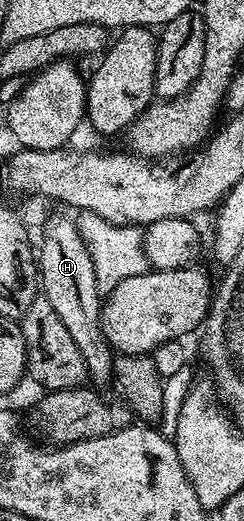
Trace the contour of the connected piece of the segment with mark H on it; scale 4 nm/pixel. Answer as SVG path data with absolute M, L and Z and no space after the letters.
M56 214L44 222L44 239L38 242L38 282L42 287L42 297L50 300L50 308L58 312L58 320L66 324L66 332L78 344L78 352L82 352L82 360L88 369L91 385L96 388L104 388L112 382L112 359L114 351L109 346L106 336L100 328L100 312L102 309L102 292L94 280L94 262L90 260L90 254L86 252L86 246L80 239L80 233L75 221L64 214Z

